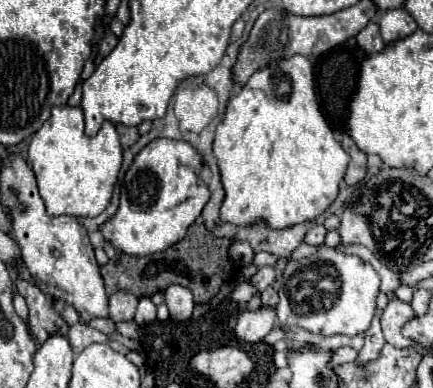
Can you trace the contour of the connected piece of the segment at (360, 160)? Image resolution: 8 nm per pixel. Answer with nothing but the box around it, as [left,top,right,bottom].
[342,137,366,185]

